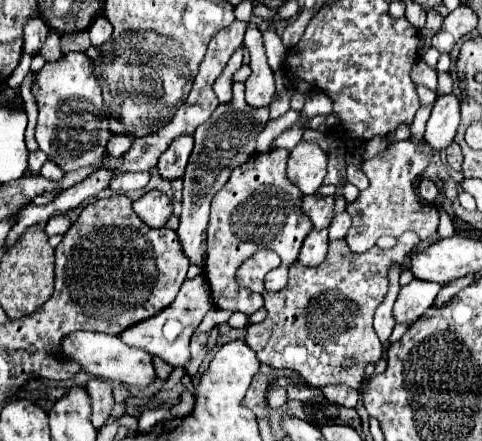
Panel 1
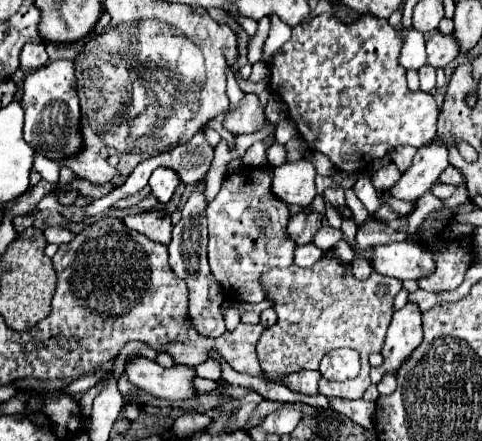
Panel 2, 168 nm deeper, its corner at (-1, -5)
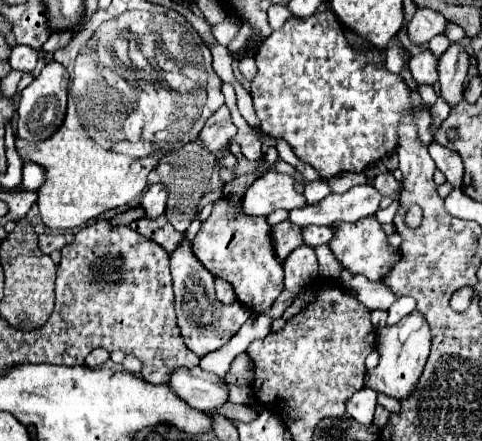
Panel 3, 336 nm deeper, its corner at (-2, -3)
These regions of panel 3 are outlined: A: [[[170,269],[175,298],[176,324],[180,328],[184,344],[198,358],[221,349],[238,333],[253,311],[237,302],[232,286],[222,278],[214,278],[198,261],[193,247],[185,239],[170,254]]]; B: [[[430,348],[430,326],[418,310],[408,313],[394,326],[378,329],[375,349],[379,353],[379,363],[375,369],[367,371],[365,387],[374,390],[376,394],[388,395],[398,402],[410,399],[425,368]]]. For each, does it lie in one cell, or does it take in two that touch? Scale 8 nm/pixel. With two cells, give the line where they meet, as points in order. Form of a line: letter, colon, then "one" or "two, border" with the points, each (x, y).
A: two, border (215, 278), (213, 280), (215, 295), (225, 305), (236, 302)
B: one

